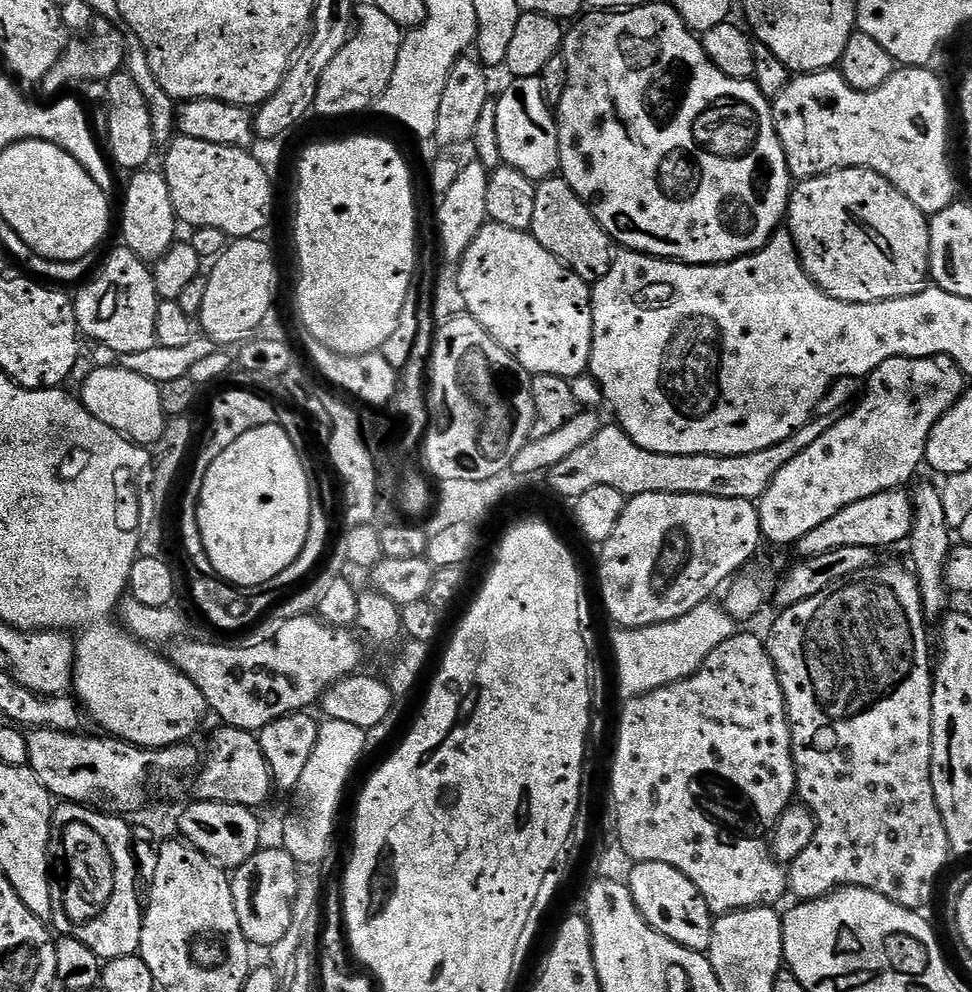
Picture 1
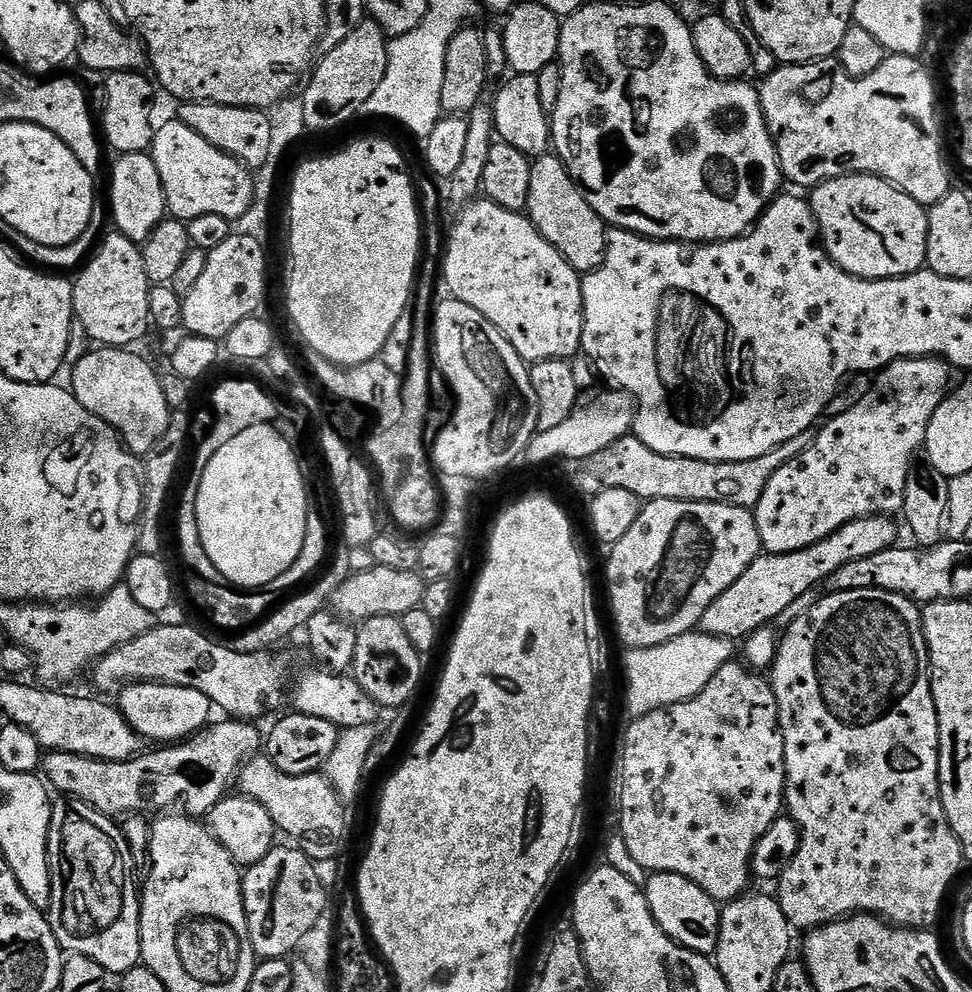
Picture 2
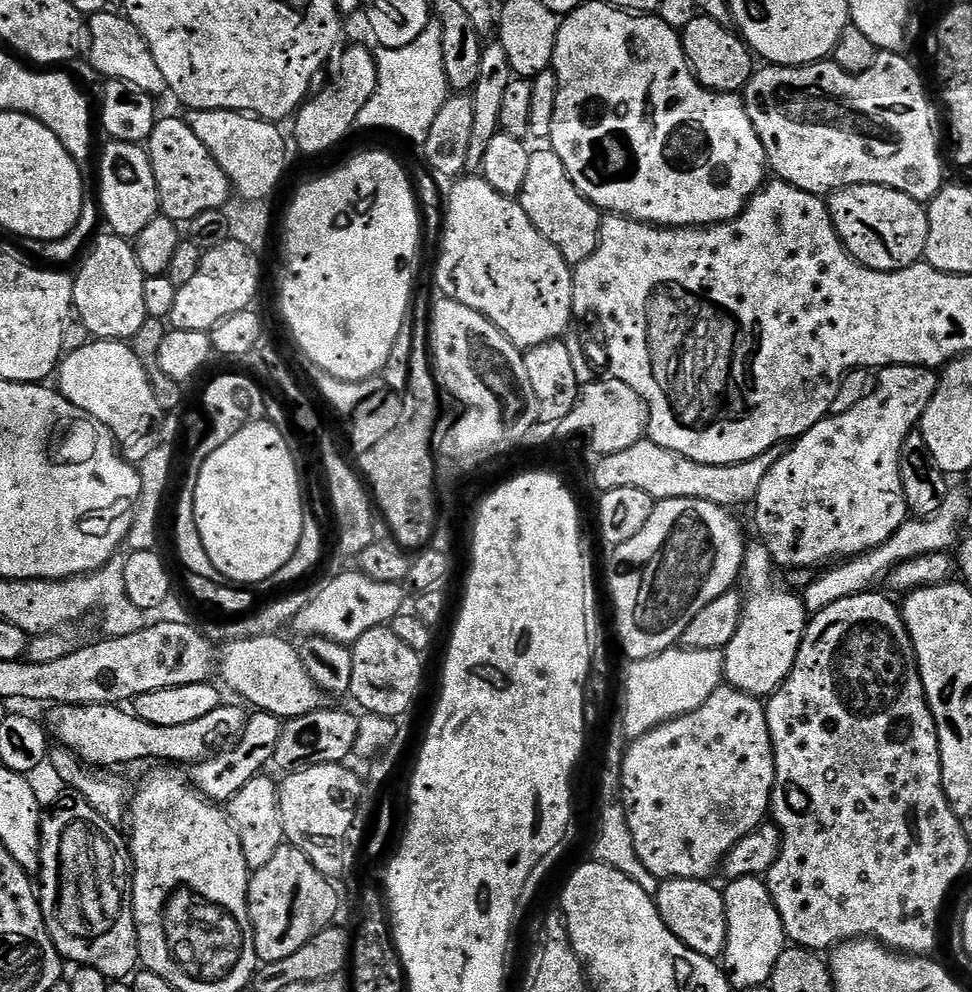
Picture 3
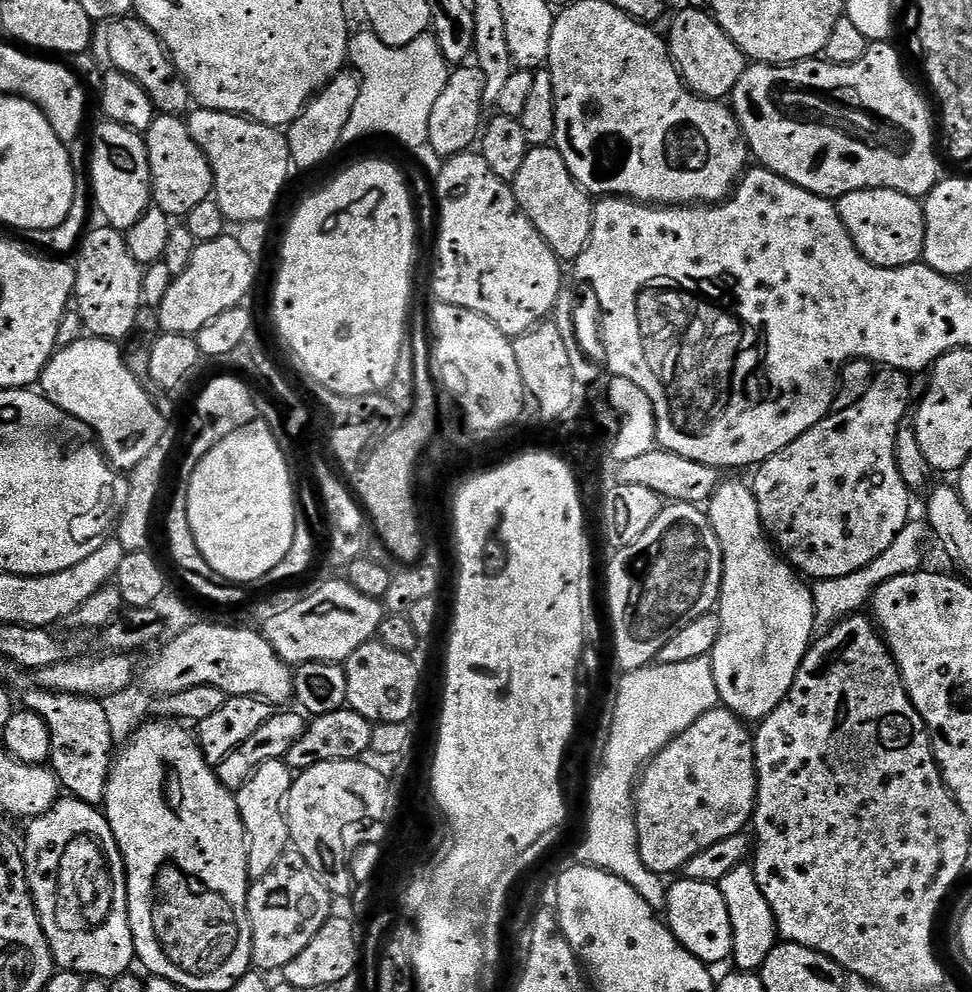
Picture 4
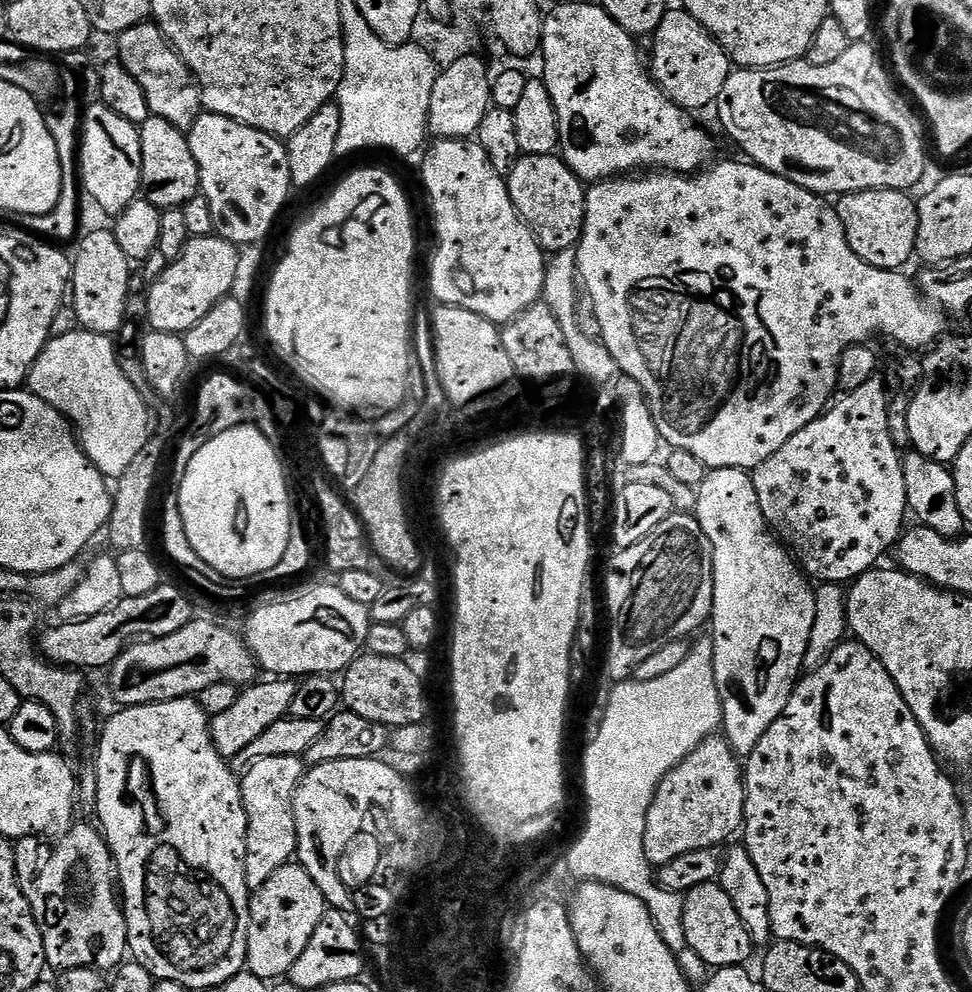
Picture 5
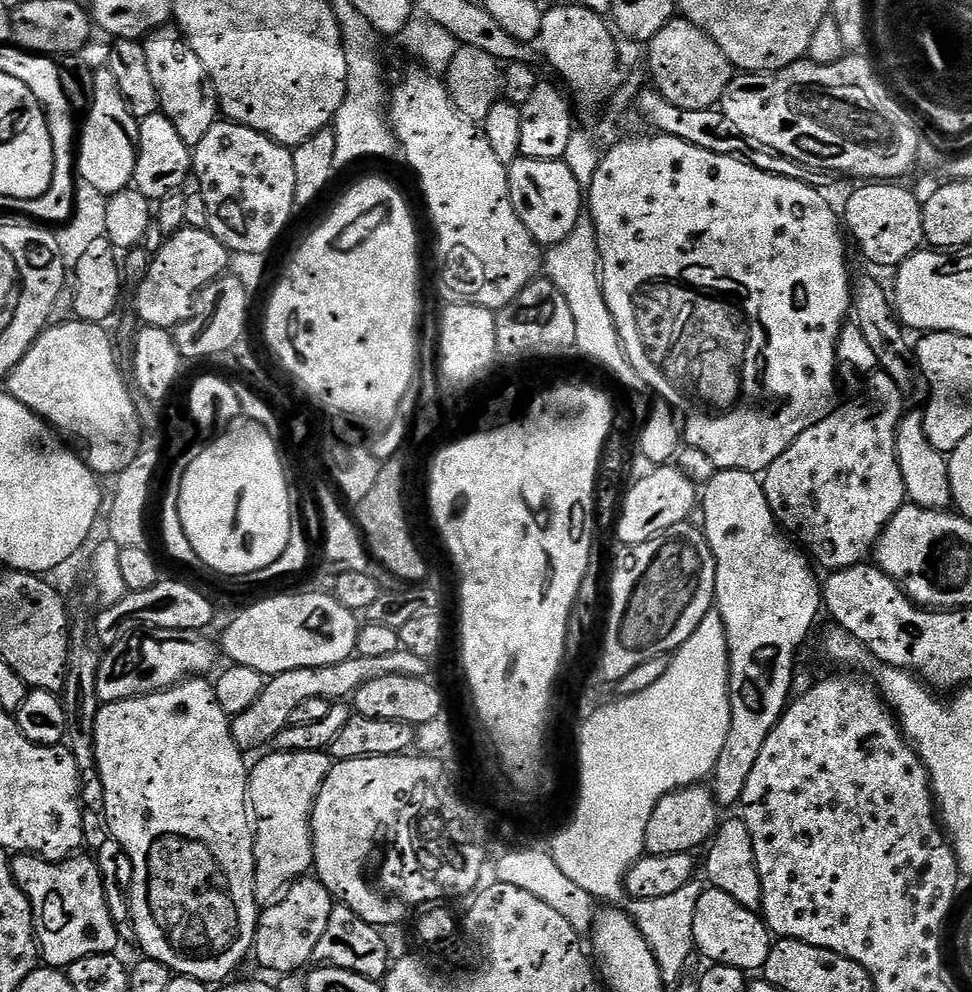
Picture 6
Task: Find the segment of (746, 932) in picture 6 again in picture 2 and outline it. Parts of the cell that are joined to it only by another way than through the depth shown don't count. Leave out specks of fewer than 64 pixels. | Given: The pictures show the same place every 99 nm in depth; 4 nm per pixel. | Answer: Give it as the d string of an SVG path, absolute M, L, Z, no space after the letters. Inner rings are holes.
M654 872L649 875L647 884L643 885L644 896L658 926L676 943L692 952L701 954L715 953L720 933L721 905L702 886L682 874Z

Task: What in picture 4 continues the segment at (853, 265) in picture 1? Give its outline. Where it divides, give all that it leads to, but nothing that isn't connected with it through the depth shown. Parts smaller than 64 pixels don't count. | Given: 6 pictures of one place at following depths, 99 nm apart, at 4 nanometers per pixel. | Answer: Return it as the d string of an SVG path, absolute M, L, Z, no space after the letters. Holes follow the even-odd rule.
M867 188L839 197L840 217L854 246L879 268L904 268L924 254L924 209L921 201L898 190Z

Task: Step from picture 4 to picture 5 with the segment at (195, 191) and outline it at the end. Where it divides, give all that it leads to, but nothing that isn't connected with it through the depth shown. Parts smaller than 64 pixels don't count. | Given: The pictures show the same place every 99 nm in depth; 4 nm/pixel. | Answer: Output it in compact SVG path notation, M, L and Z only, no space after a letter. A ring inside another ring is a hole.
M149 115L148 121L139 125L139 130L142 142L140 187L143 199L161 210L183 208L186 202L190 202L190 198L200 192L198 162L194 162L194 154L190 154L187 135L170 122L154 115Z

